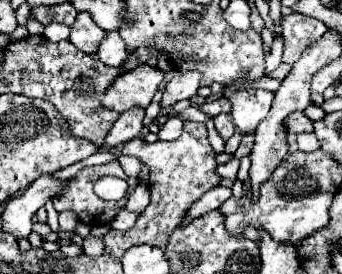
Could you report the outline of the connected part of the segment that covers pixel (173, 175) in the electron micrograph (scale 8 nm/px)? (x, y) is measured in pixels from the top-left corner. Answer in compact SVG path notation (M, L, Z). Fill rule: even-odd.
M185 122L183 134L173 142L153 142L147 144L141 138L133 138L123 144L121 154L129 154L139 158L145 166L149 166L149 192L151 202L145 212L139 216L137 224L131 230L119 232L111 230L105 234L105 252L121 258L125 250L137 244L153 244L165 248L171 232L181 224L187 210L195 200L199 200L207 190L217 186L219 176L215 174L217 162L215 152L207 140L207 128L201 122Z

